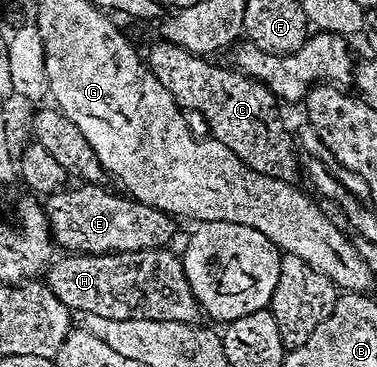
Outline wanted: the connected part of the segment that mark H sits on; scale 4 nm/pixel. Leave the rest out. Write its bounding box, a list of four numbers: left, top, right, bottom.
[46,248,200,322]

